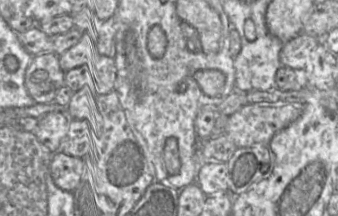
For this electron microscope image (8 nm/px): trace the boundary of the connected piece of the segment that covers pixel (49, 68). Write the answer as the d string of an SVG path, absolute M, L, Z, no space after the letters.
M47 52L33 56L25 70L24 85L36 103L51 103L64 86L59 55Z

